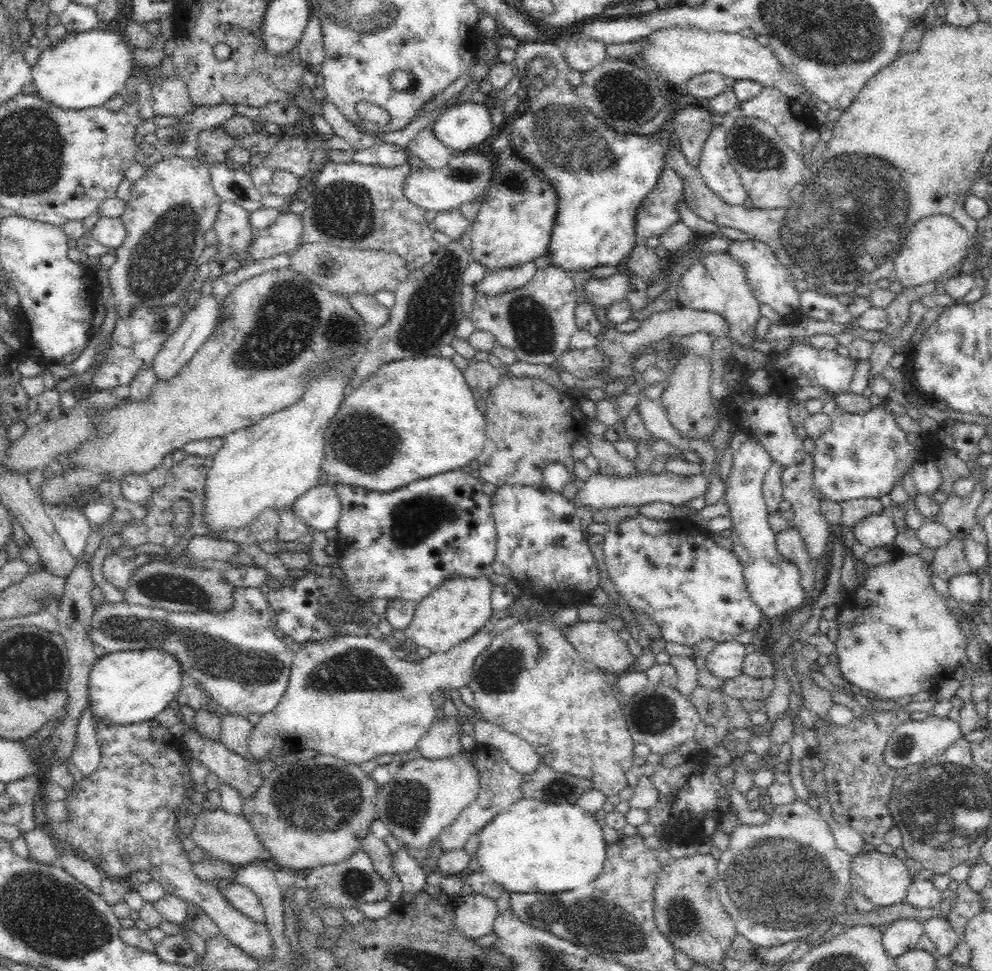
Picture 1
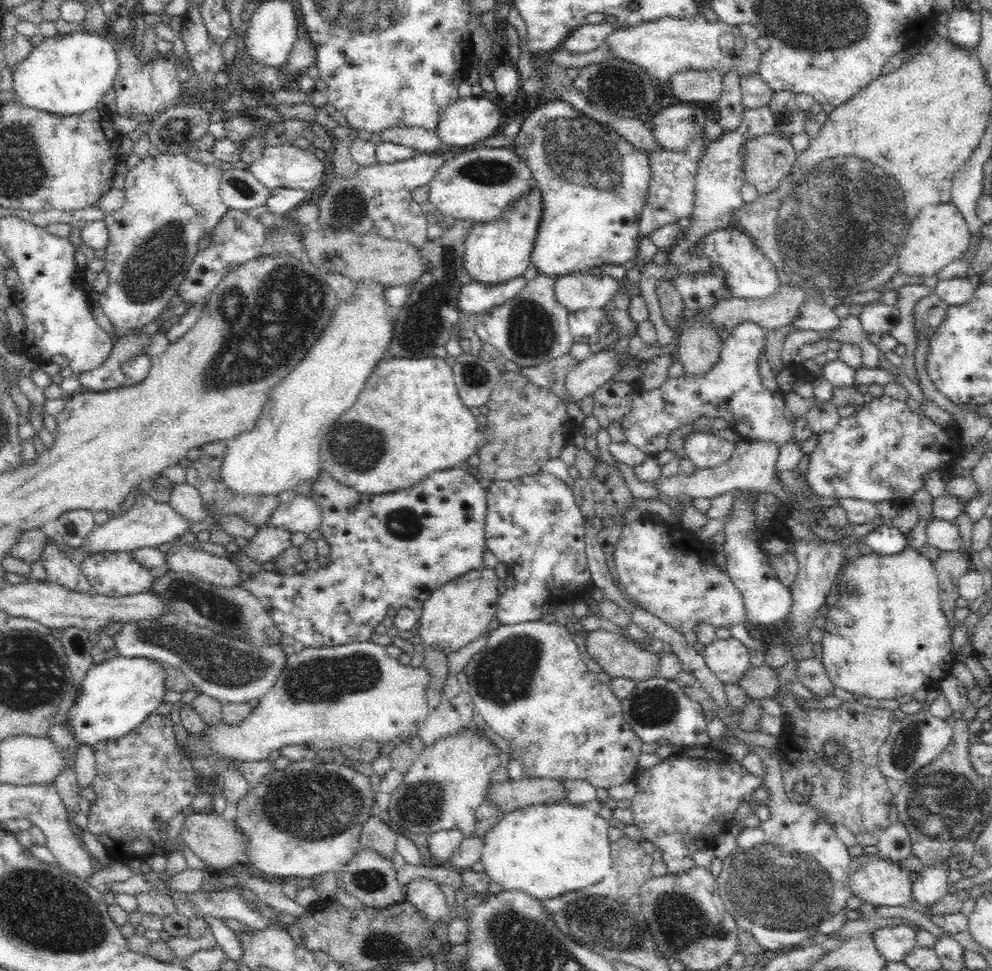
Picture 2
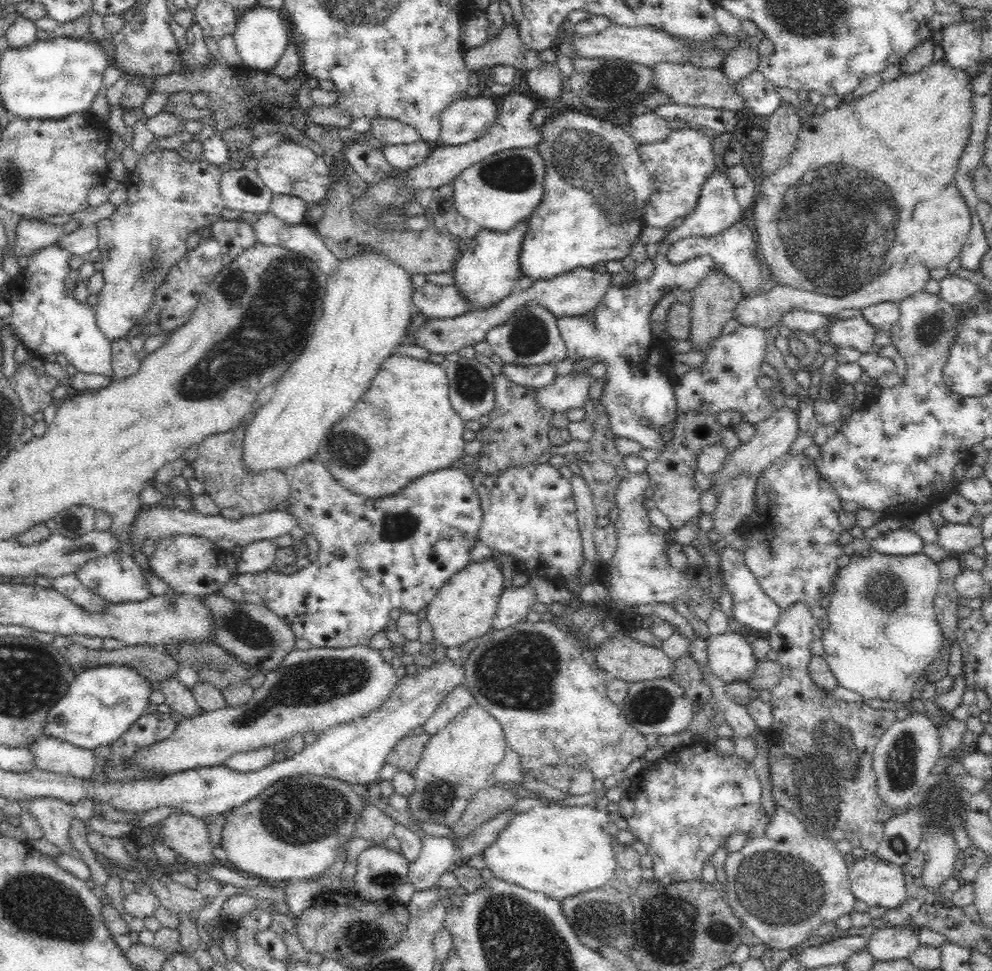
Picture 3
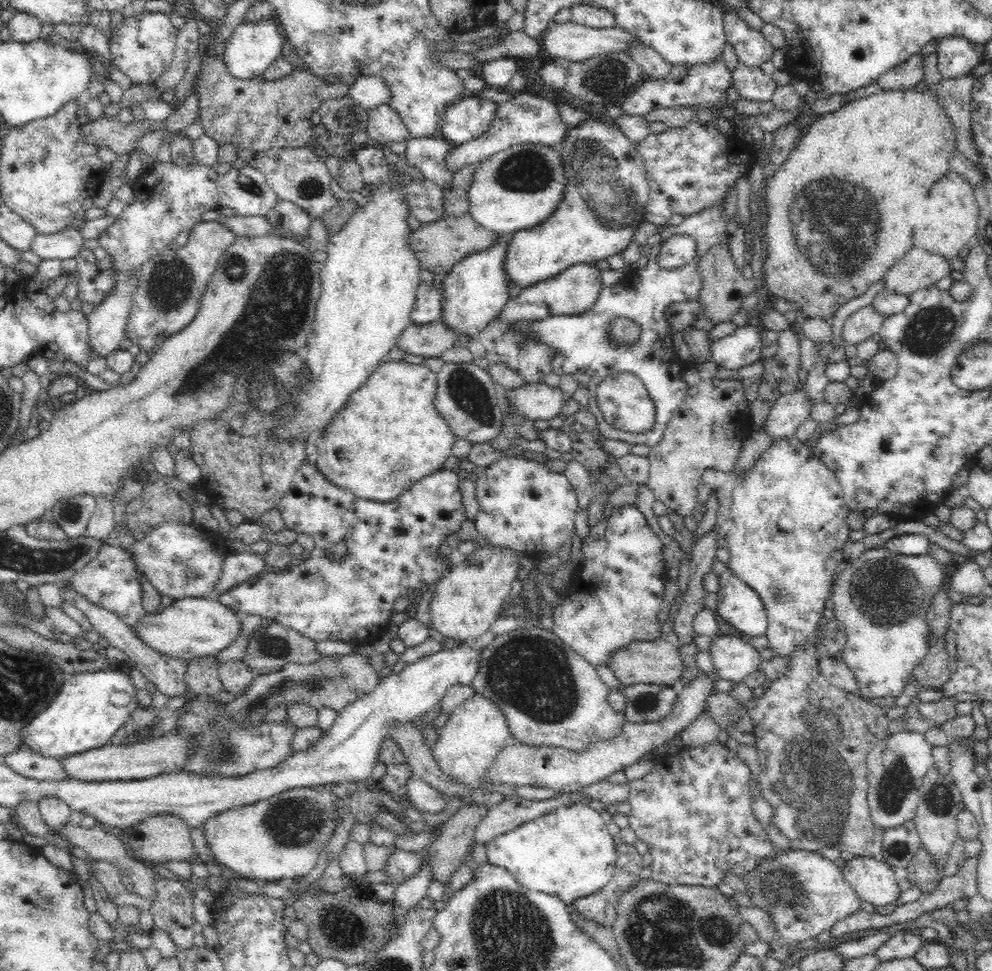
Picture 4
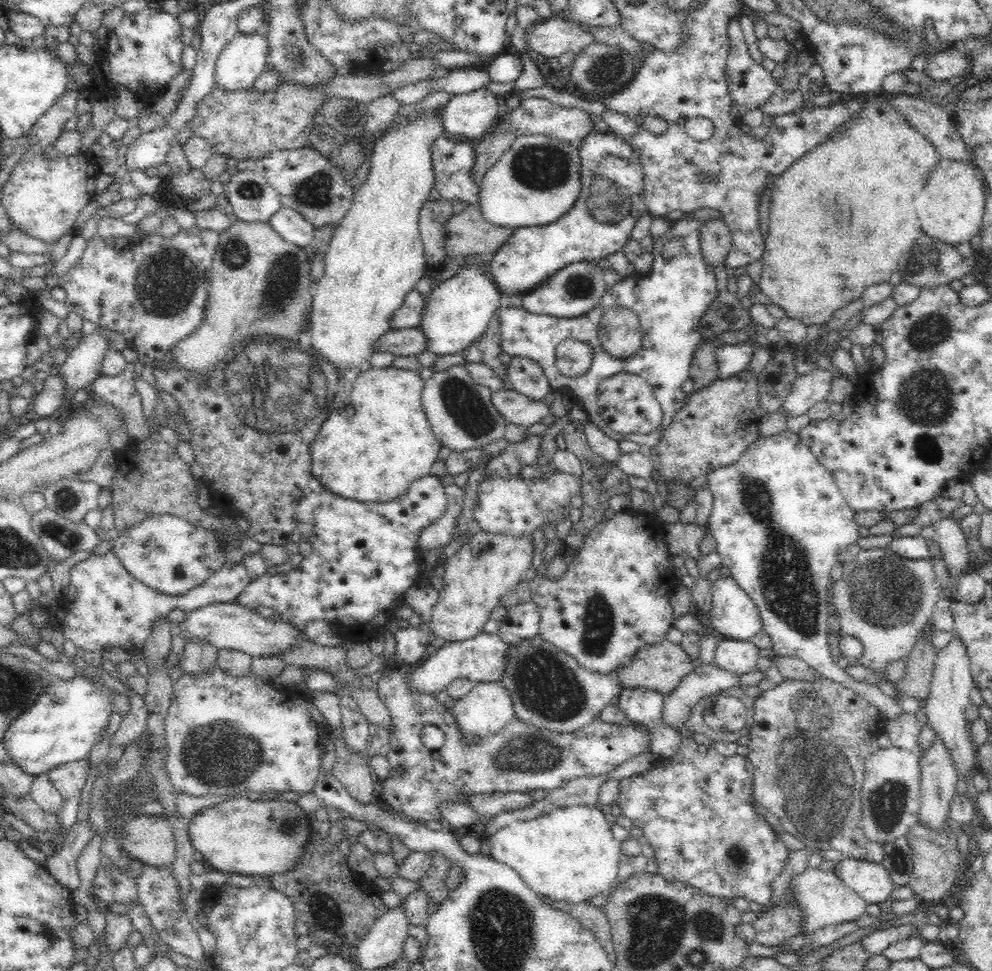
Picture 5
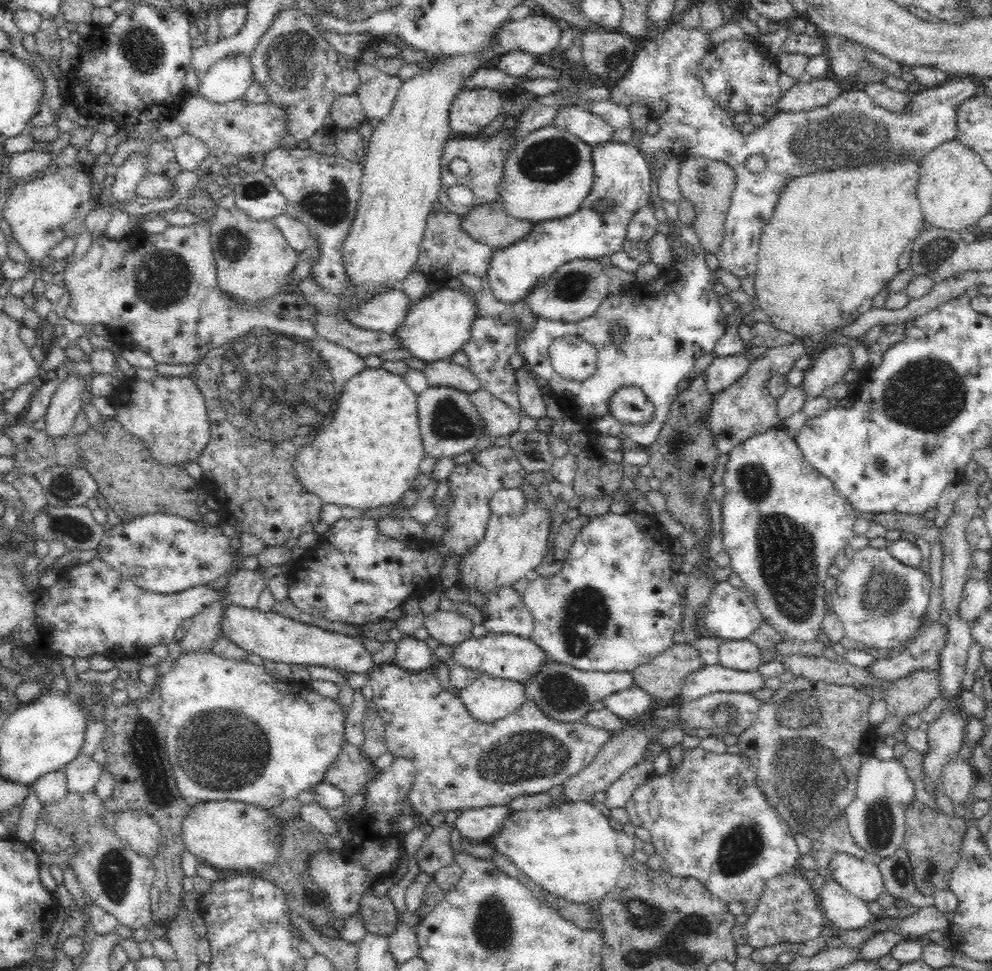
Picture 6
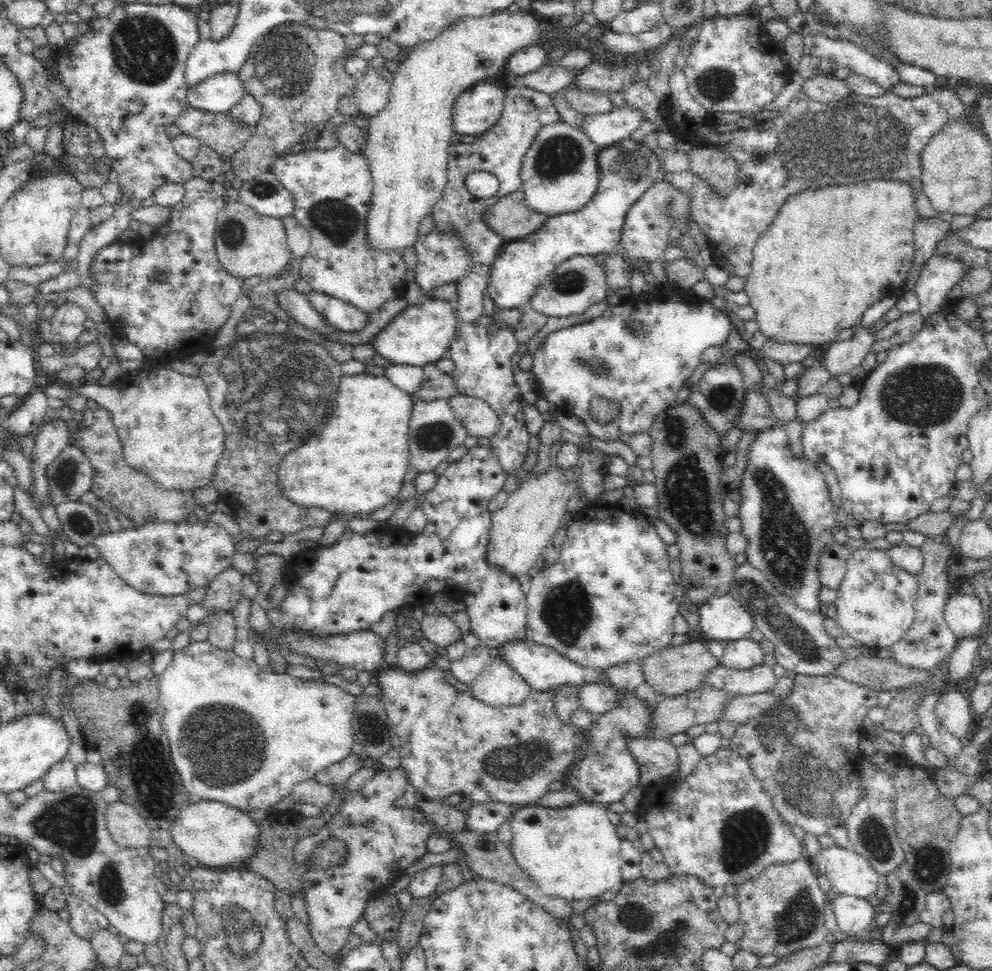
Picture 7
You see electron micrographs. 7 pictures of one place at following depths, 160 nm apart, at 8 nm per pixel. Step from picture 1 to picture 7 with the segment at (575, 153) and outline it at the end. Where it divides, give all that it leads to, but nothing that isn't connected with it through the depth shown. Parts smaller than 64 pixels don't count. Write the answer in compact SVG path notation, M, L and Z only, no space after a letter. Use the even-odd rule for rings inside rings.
M629 139L622 140L621 143L600 148L597 157L599 164L599 183L594 196L589 202L577 212L570 212L549 217L546 223L538 230L527 234L521 239L506 242L498 252L498 256L492 262L489 276L487 292L497 309L518 308L527 305L530 298L534 296L535 289L559 264L576 255L596 256L599 254L618 253L625 256L624 247L619 241L622 238L626 214L630 208L639 202L639 198L648 190L654 182L659 180L658 170L660 163L653 150L642 142L634 142Z

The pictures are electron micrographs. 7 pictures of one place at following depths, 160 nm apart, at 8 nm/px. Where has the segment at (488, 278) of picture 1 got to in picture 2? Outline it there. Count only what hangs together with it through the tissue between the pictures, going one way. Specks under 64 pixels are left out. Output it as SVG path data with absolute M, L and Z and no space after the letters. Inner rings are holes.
M516 276L500 284L484 284L483 282L472 281L469 284L461 284L458 295L458 307L463 316L488 312L494 306L504 304L516 296L528 281L523 276Z

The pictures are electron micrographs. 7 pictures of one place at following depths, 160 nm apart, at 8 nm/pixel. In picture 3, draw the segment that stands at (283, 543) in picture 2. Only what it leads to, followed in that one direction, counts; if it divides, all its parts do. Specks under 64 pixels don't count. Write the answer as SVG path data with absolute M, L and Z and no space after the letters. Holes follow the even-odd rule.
M273 539L270 540L254 540L247 544L242 556L236 561L238 573L255 574L265 572L275 564L276 554L279 548Z

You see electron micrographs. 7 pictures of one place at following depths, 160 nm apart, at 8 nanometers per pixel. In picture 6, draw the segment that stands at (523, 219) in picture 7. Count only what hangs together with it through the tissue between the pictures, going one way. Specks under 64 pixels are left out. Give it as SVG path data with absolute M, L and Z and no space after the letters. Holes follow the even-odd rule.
M498 200L475 207L460 222L462 231L493 249L514 244L524 238L532 230L532 226L532 222L509 216Z

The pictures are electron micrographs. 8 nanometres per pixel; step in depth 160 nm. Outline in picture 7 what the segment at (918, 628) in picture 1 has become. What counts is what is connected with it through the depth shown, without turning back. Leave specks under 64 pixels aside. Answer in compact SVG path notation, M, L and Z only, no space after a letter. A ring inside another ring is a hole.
M854 549L835 602L838 626L852 639L874 649L887 649L912 628L916 616L918 579L894 565L886 550Z

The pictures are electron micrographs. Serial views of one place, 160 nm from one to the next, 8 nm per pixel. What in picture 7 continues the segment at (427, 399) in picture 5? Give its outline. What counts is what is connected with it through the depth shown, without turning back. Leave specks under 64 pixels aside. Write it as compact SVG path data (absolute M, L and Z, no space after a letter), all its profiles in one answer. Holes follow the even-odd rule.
M436 398L436 400L414 399L408 431L409 451L411 452L409 466L416 468L420 473L434 470L440 462L448 459L448 454L454 448L464 444L468 435L468 431L457 420L454 411L451 409L449 398Z

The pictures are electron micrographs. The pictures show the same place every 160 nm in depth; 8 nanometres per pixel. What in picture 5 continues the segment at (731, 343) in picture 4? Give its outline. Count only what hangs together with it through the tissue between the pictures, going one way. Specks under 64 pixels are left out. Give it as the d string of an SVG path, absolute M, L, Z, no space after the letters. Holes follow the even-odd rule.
M751 338L736 344L725 343L716 347L716 361L720 378L726 379L746 371L755 351L759 348Z

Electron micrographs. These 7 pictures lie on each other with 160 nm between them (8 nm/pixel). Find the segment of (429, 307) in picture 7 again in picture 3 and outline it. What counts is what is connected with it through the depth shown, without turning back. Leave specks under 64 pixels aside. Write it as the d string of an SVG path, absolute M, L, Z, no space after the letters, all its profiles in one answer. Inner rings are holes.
M526 220L506 232L482 229L465 239L453 269L454 282L474 311L490 308L517 290L516 281L523 275L519 261L520 249L528 226L529 220Z

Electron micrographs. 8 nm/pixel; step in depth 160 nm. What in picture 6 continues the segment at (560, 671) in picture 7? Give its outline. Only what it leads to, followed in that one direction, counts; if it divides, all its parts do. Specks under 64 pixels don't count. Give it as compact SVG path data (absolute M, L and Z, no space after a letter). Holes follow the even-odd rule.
M488 632L481 638L468 638L459 644L449 646L450 661L444 662L448 668L460 665L479 673L486 673L492 677L522 682L534 676L548 657L538 645L529 638L522 638L512 634L495 634Z

